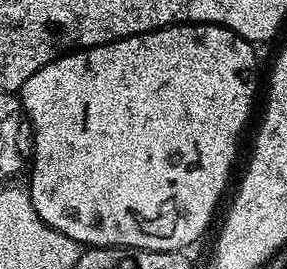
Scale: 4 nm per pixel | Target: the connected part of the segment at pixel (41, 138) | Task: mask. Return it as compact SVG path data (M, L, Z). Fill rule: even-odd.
M169 25L167 29L156 29L152 33L139 33L133 37L124 37L120 41L112 41L108 45L95 45L92 49L77 49L65 52L64 56L56 57L46 67L34 71L30 79L24 84L24 88L19 90L18 96L21 105L24 106L27 124L32 129L32 153L30 149L30 173L32 169L32 185L27 186L28 195L34 203L34 211L47 225L54 227L62 235L70 239L79 241L84 247L123 247L126 249L153 249L156 253L175 253L187 250L187 245L192 245L208 229L208 224L212 221L212 216L216 213L216 204L220 201L220 196L224 193L224 188L228 185L228 176L232 173L232 164L236 161L236 148L240 145L240 132L244 129L244 124L248 121L248 112L252 109L252 96L256 93L256 53L253 42L242 39L234 31L230 31L224 25Z

